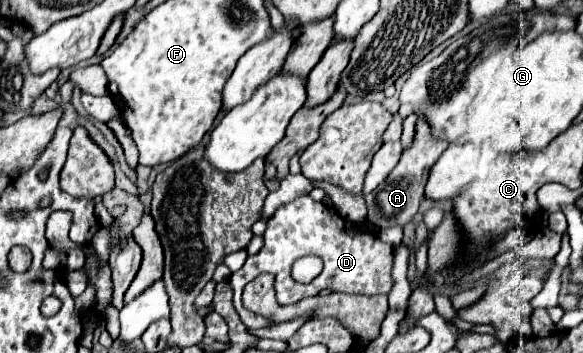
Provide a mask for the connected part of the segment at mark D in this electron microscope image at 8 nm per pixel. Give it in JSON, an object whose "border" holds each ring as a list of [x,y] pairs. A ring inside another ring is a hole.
{"border":[[[308,194],[300,196],[276,210],[272,220],[268,222],[266,234],[264,234],[264,246],[256,256],[248,256],[246,264],[230,276],[230,284],[234,288],[234,308],[240,314],[242,322],[248,328],[266,328],[272,322],[266,316],[254,314],[246,310],[240,302],[242,290],[248,284],[248,280],[254,280],[262,272],[272,272],[276,276],[276,300],[278,304],[296,304],[302,298],[316,296],[326,288],[338,290],[338,292],[352,292],[352,294],[388,294],[392,288],[392,260],[394,260],[394,248],[386,242],[382,242],[376,234],[370,230],[346,222],[338,212],[330,210],[328,206],[314,202]],[[354,230],[354,232],[352,232]],[[314,254],[322,258],[324,270],[314,282],[310,284],[298,284],[290,276],[290,266],[294,260]]]}

